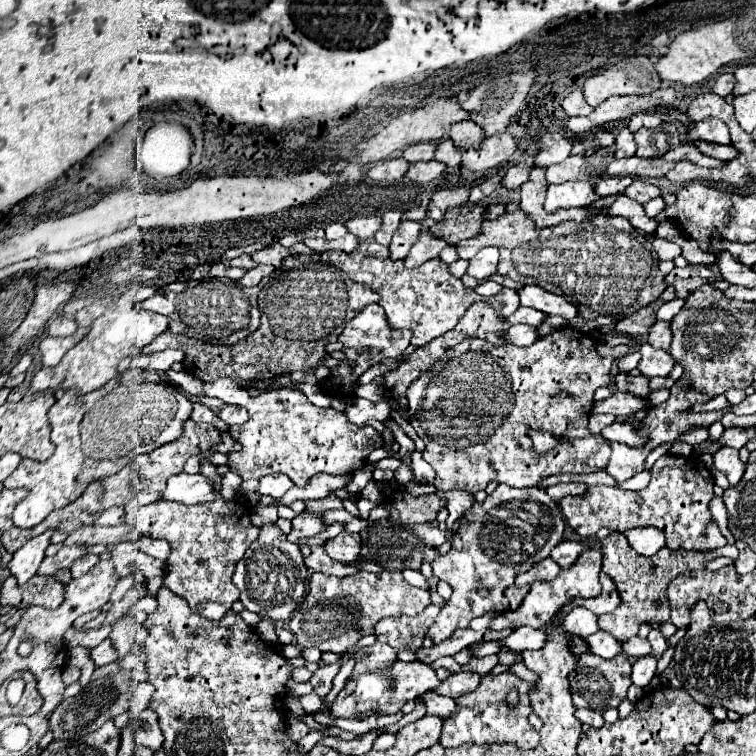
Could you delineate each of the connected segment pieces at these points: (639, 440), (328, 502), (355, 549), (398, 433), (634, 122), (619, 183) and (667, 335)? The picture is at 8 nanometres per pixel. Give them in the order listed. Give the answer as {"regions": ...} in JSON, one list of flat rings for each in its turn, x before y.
{"regions":[[[614,422,602,430,602,436,608,442,622,442,632,448,642,448,646,444,646,436,642,436,632,424,628,422]],[[328,496,322,500,306,500,306,508,314,510,314,512,326,512,332,508,342,508,342,500,336,496]],[[346,530,324,544,328,556,332,556,338,562,354,562,360,556,360,546,360,534,352,534]],[[394,420,386,422,385,426,388,426,388,428,392,430,394,434,394,440,400,446,398,454,400,456,410,456,415,451,415,445,413,441,405,434,405,432]],[[646,112,646,114,632,116,628,122,628,128,630,128,630,132,638,132,640,128,652,128,658,124,662,124,662,116,654,114,654,112]],[[614,176,614,178,604,178,594,186,594,192,598,196,612,196,612,194,622,194,628,186,632,184,632,176]],[[656,322,654,328,650,328,648,332,648,344,652,344,654,348,662,348,668,350,672,340,672,332,670,332,670,324,668,322]]]}

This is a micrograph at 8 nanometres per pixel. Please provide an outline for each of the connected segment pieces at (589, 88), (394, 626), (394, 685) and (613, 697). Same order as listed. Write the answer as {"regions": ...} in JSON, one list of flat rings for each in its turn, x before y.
{"regions":[[[648,56,624,62,624,66,610,68,602,74,590,76,584,82,584,100,590,106,598,106,602,100,614,94,652,94,662,86,658,72]],[[430,604,424,612,420,612,418,616,400,616,396,620,380,620,376,624,376,636,380,642,390,644,396,652,410,648,410,650,418,650,422,646,422,638,426,636,426,632,430,630,430,626,434,624,434,618,438,616,438,606]],[[396,660,390,670,374,670,374,672,364,672,356,678,346,680,344,688,338,692,334,704,330,706,330,718,362,718,368,712,374,714,394,714,402,710,402,706,408,700,416,700,422,696,426,690,434,690,440,684,436,672,418,660,414,662,402,662]],[[584,652,578,658,578,664,574,672,568,676,570,680,570,692,576,708,592,708,596,712,604,712,606,708,616,708,620,700,626,698,626,690,630,688,630,660,626,654,618,654,610,660,600,658,592,652]]]}

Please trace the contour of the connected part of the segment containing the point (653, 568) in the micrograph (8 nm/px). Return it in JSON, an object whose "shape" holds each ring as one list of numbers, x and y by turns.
{"shape":[[610,532,610,536,606,540,602,540,600,544,602,544,602,572,608,574,612,578,612,582,616,584,618,594,620,594,620,606,616,608,614,614,600,616,598,626,602,630,610,632,620,644,624,644,626,640,636,636,640,624,644,624,644,622,668,622,670,620,666,588,678,574,682,574,686,570,706,568,706,564,712,558,726,556,736,560,740,554,736,546,726,544,723,548,702,550,702,552,692,552,692,550,690,552,688,550,672,552,668,548,662,548,658,554,646,558,646,556,636,554,634,548,628,544,626,536,620,532]]}

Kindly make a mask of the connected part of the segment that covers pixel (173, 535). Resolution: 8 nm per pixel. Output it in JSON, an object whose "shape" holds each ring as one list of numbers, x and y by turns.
{"shape":[[208,456,200,460,200,474,204,474,214,484,216,500,194,506,166,500,148,504,140,510,136,528,146,536,166,538,172,546,164,586,182,596,190,604,192,612,198,612,208,620,220,620,240,596,238,588,232,584,234,566,244,556,248,546,258,538,260,528,252,526,250,522,250,506,242,504,238,498,222,498,222,474]]}

